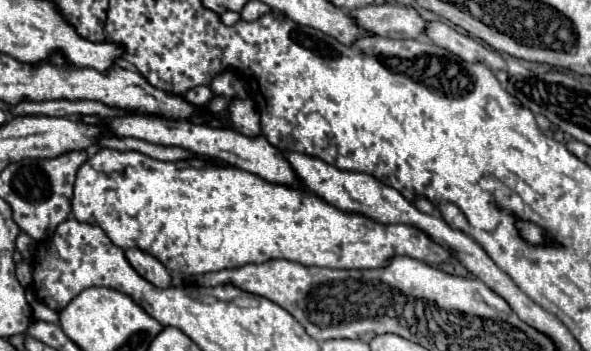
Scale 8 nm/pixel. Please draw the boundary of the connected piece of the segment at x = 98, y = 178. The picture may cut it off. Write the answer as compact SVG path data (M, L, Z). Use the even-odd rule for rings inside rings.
M102 149L90 157L76 173L72 213L82 223L100 225L114 245L122 249L138 247L162 261L170 271L186 275L202 275L270 259L290 259L330 269L376 269L384 267L394 255L408 255L428 265L440 265L452 257L450 251L430 241L416 227L380 225L362 215L344 213L304 189L274 185L254 173L236 167L218 167L212 161L186 159L164 163L136 151Z

